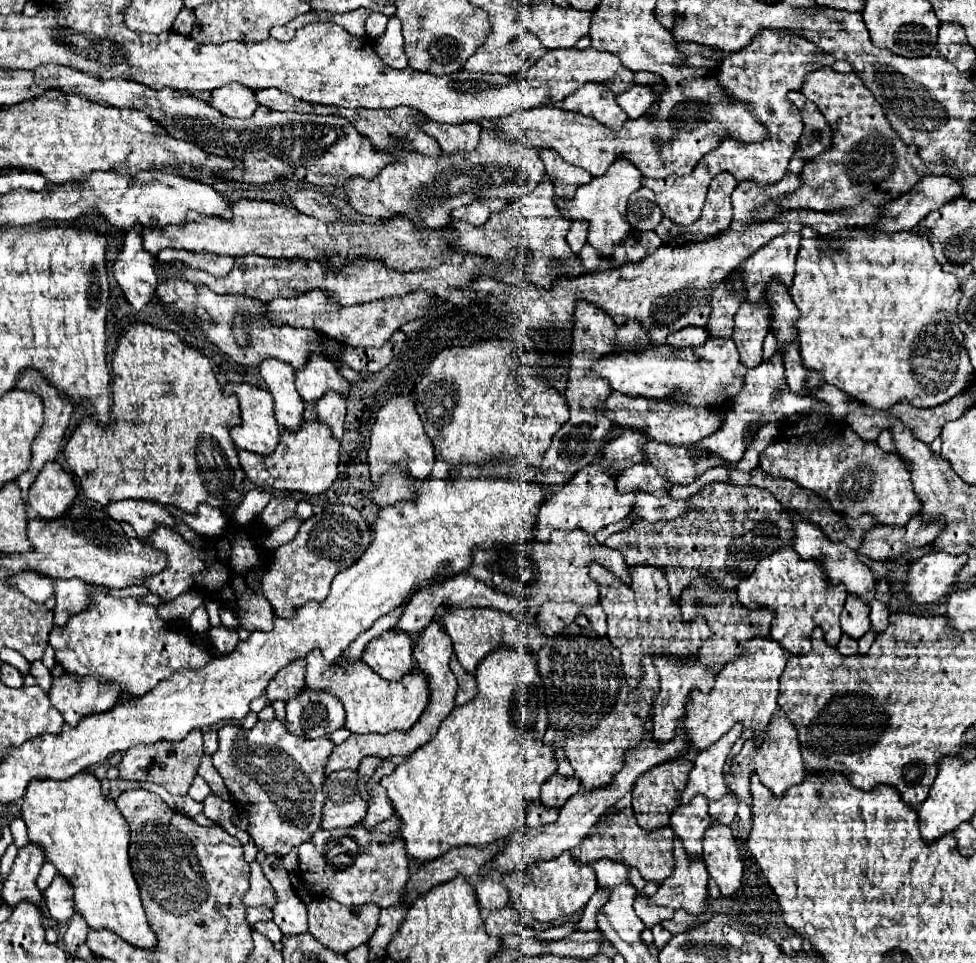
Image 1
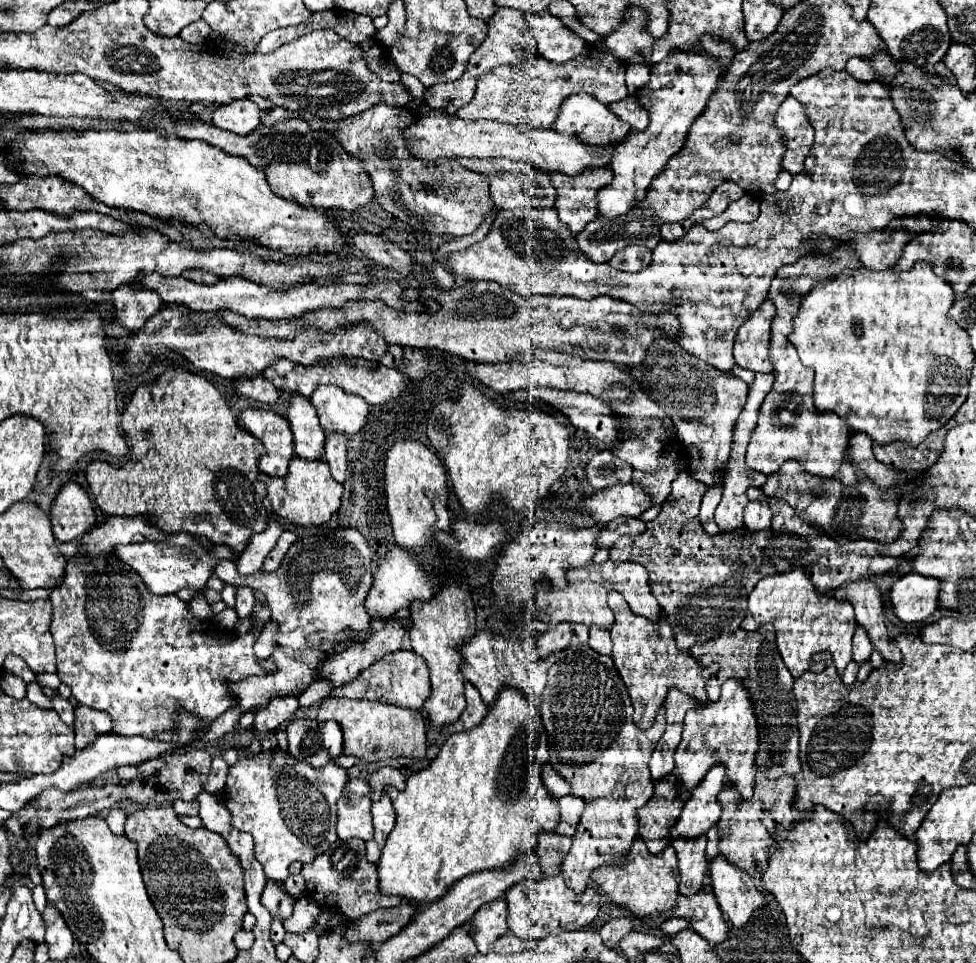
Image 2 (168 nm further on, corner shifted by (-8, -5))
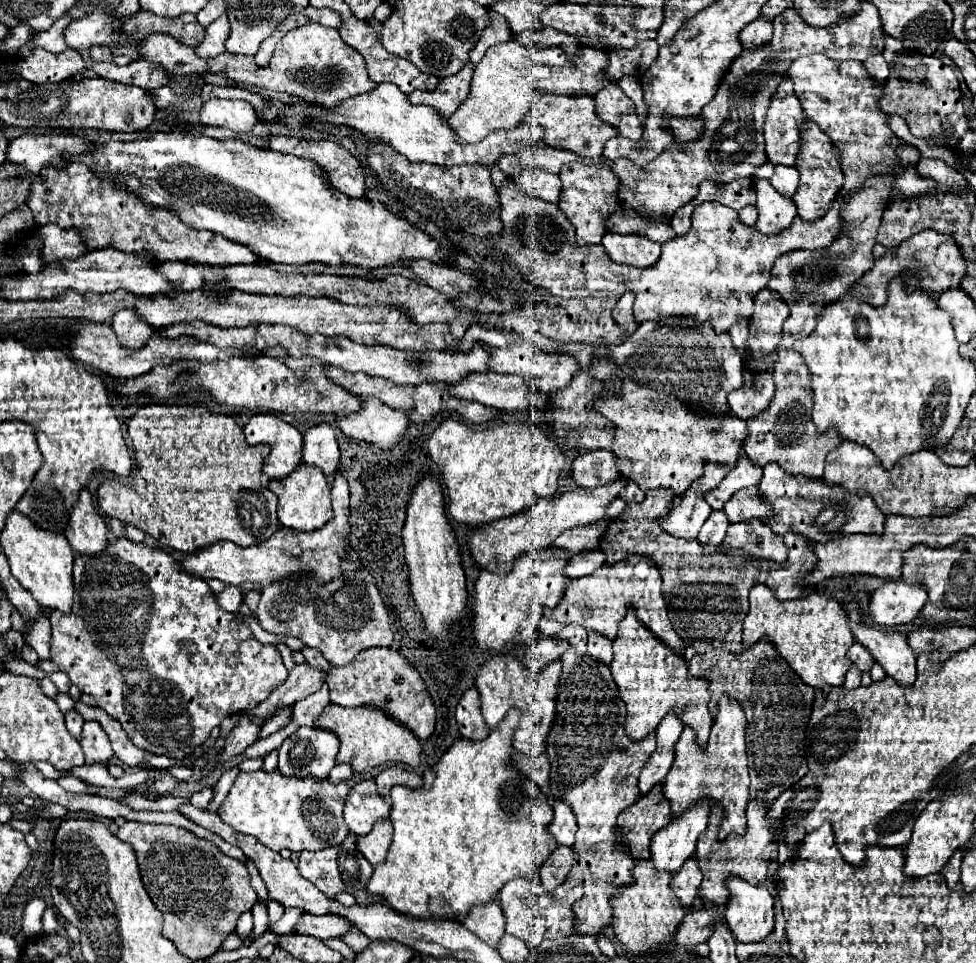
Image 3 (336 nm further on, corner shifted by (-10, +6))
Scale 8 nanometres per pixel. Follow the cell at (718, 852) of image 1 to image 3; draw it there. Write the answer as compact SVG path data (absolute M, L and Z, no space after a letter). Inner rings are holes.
M731 875L725 879L729 899L725 903L725 919L735 939L763 941L775 927L775 903L765 885L751 885L749 881Z

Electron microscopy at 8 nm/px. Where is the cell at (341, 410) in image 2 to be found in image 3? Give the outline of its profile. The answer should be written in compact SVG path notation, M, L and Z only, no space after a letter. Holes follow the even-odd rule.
M359 397L359 401L359 411L347 413L347 417L335 417L337 427L347 437L367 441L383 449L391 449L393 445L397 445L405 433L405 427L409 425L407 415L403 415L401 411L393 411L371 397Z

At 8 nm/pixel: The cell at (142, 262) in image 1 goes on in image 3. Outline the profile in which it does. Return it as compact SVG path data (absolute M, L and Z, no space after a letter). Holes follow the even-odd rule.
M119 309L113 315L111 327L121 337L121 343L131 347L131 349L145 345L147 339L151 337L151 333L153 333L151 325L145 319L139 317L137 309Z

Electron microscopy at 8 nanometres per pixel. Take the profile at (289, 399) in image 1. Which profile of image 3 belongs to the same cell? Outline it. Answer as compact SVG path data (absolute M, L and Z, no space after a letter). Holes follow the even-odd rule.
M317 423L303 433L303 461L317 465L325 475L339 469L339 447L329 423Z

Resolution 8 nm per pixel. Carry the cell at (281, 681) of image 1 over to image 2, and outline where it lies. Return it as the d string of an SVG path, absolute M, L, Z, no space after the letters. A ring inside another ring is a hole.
M285 696L285 698L273 698L267 708L255 712L253 730L259 734L267 734L277 730L285 720L291 720L299 708L297 696Z

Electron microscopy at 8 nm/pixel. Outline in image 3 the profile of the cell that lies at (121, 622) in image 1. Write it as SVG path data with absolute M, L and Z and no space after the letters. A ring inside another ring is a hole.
M125 527L121 531L121 535L115 539L115 543L107 543L107 547L103 551L99 551L95 555L77 555L75 557L73 585L75 585L73 611L61 613L59 609L51 609L51 613L49 613L51 627L53 627L51 661L59 667L59 671L65 671L69 675L71 683L77 685L81 689L81 693L93 695L97 705L101 709L105 709L111 717L115 717L123 725L123 729L127 731L131 741L145 751L175 757L175 759L189 757L195 751L195 747L199 747L207 741L211 729L221 725L223 719L227 719L235 713L241 713L241 711L255 709L259 703L263 703L269 697L269 693L275 687L279 687L287 679L287 669L285 669L283 659L277 653L277 649L273 645L259 643L245 623L241 623L233 613L223 611L215 603L213 591L209 589L209 585L205 581L199 581L199 577L187 577L183 573L183 569L179 569L179 563L173 557L169 557L169 553L165 549L155 549L145 543L131 541L125 535Z

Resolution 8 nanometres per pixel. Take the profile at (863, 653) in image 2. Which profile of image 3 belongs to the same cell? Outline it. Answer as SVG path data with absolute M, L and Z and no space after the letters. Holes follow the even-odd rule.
M853 643L847 651L847 657L853 661L853 665L857 665L861 671L869 671L871 665L873 665L873 657L871 653L861 645L861 643Z

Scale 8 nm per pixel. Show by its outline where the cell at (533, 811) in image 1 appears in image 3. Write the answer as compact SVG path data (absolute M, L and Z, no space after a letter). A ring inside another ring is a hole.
M559 845L543 863L541 867L541 883L545 891L553 891L555 885L565 881L567 873L571 871L573 865L573 849Z

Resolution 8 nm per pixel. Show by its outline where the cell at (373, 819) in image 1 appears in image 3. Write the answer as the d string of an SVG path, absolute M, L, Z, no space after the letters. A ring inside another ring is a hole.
M387 815L377 825L373 825L371 833L359 837L359 849L373 867L385 859L387 849L391 845L391 833L393 833L393 823L391 817Z

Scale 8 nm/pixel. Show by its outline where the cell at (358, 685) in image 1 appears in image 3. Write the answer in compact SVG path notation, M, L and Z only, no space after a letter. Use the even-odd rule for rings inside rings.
M329 703L323 713L315 721L317 727L333 731L339 741L339 753L337 763L351 763L355 773L361 773L369 767L383 765L383 763L405 763L411 767L419 765L421 759L421 741L419 737L407 729L403 723L399 723L395 717L391 717L385 709L379 709L375 705L359 705L359 707L343 707Z

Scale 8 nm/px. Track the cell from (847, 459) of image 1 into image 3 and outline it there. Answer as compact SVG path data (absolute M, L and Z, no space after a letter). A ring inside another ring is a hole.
M769 463L765 465L761 483L759 483L759 495L763 501L769 503L773 515L767 519L761 519L771 527L775 533L783 535L787 531L801 533L809 537L815 543L827 543L839 537L845 537L849 533L883 533L885 515L875 505L871 495L853 495L847 497L847 491L841 485L831 485L823 477L813 479L805 475L791 475L785 473L779 465Z

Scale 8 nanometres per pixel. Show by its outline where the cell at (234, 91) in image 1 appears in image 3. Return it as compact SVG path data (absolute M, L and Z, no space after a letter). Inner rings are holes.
M211 99L201 109L201 123L231 129L235 133L249 133L259 121L255 109L239 99Z

